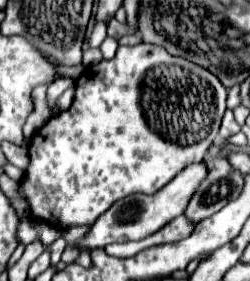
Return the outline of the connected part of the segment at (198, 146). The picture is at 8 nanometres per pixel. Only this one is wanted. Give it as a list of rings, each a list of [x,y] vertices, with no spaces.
[[[155,44],[119,46],[115,58],[101,60],[81,74],[71,108],[53,116],[33,134],[29,142],[31,160],[19,182],[19,192],[35,218],[59,230],[91,226],[117,200],[131,194],[155,194],[183,168],[201,162],[219,132],[225,114],[225,96],[227,90],[217,76],[205,68],[197,68],[197,64],[189,64],[189,60],[167,56]]]

